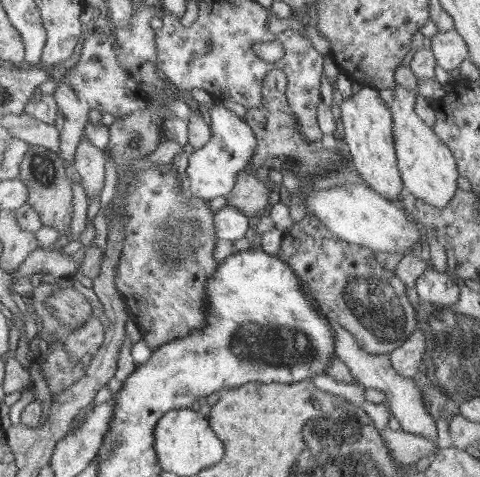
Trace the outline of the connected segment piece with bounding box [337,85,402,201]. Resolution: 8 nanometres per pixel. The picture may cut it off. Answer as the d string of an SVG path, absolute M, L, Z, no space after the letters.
M363 85L363 88L350 98L343 100L337 111L338 118L344 122L345 141L350 147L352 164L356 166L361 177L375 192L387 200L394 201L402 190L400 172L396 166L396 146L393 144L393 117L390 108L378 96L379 90L373 86Z

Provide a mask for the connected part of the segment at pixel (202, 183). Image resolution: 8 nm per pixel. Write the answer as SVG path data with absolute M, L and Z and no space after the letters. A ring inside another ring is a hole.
M217 101L213 105L211 117L213 140L207 147L191 156L186 175L191 194L204 201L214 200L220 196L227 198L235 190L238 175L248 169L248 164L252 164L252 157L259 146L257 135L247 118L240 118L236 112L230 110L230 107L227 108L225 101Z

